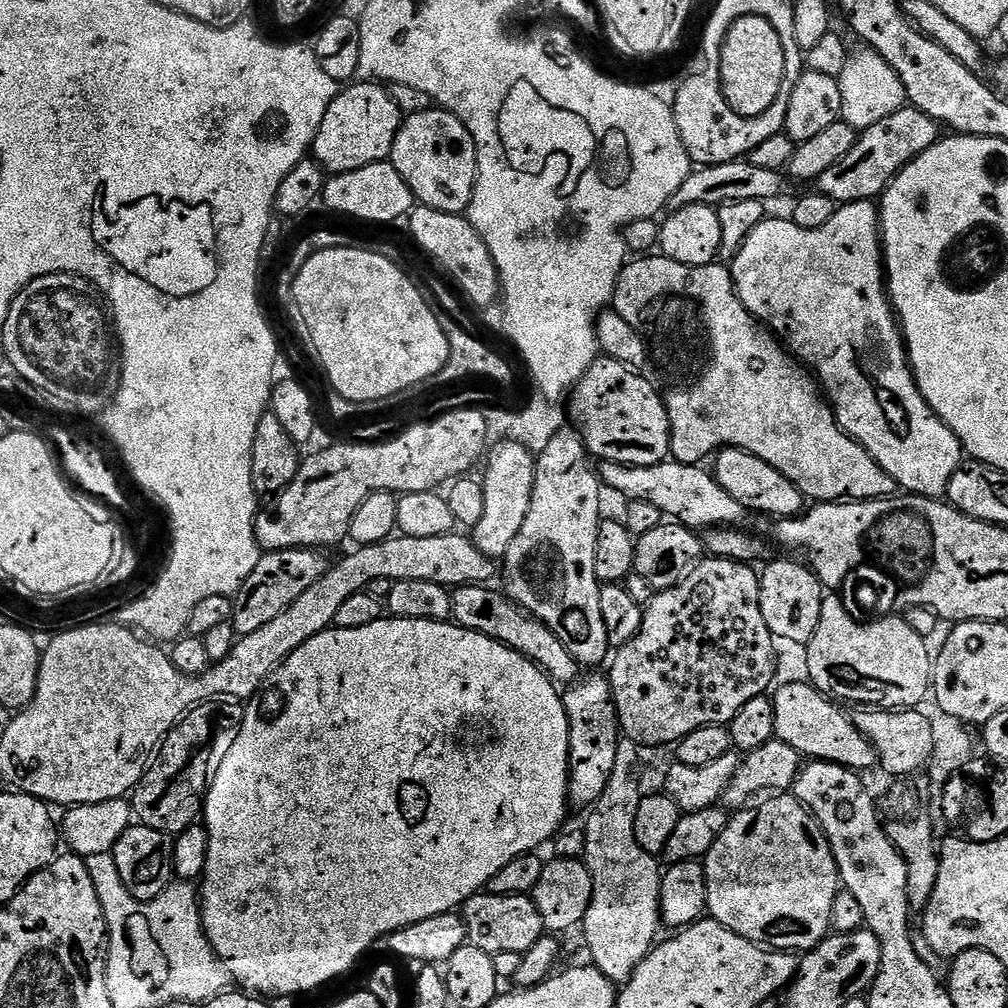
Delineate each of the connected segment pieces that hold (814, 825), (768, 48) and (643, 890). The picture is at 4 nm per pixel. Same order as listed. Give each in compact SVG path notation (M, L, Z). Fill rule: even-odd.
M776 794L765 800L768 801L761 808L749 806L735 813L722 830L720 837L714 842L714 846L708 851L707 856L703 857L704 881L708 887L707 911L710 913L711 919L717 920L722 927L728 928L734 934L738 934L742 938L746 938L750 942L754 942L765 948L797 954L811 952L813 948L816 948L824 940L827 940L830 935L834 898L842 890L840 871L832 853L832 847L829 846L828 839L824 836L824 831L820 829L820 824L817 822L816 817L796 799L795 795Z
M743 16L732 24L720 48L720 86L724 102L740 117L757 117L770 108L782 86L782 55L778 32L768 19Z
M621 737L616 744L615 764L610 781L607 782L600 799L591 807L588 820L586 824L584 823L585 854L582 859L591 874L592 900L581 929L592 958L591 963L618 986L626 984L633 970L648 956L657 941L658 928L662 926L660 919L662 867L660 868L658 864L659 859L642 850L634 838L634 819L638 802L643 796L635 773L640 762L638 752L640 752L638 744L628 737Z

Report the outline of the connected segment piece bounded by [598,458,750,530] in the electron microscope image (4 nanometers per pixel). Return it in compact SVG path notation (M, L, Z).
M671 458L663 464L654 466L630 466L618 462L603 461L599 465L600 483L625 501L650 502L650 506L658 506L658 510L669 521L682 524L685 528L703 530L721 526L744 526L750 519L748 509L743 508L716 481L711 471L703 472L703 467L695 464L680 464Z

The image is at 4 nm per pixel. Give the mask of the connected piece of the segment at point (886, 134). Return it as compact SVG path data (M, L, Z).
M905 106L890 114L890 118L882 118L882 122L874 122L874 126L863 129L857 135L854 150L820 176L818 190L834 198L837 205L853 204L859 200L875 201L910 161L930 150L941 136L941 125L934 118L922 114L922 110Z

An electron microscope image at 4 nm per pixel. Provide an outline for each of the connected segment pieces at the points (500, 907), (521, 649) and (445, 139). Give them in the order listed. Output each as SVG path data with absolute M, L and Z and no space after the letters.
M477 894L462 905L462 915L468 931L468 943L478 946L478 950L486 950L491 956L528 952L530 946L534 946L546 935L542 914L538 914L538 906L531 895L490 896Z
M466 584L455 589L452 592L452 620L466 630L486 634L486 638L494 638L522 654L531 664L537 664L557 686L571 686L581 679L582 665L570 654L570 650L566 650L562 640L542 621L534 619L509 600L503 591L496 589L495 592L492 586L483 584Z
M433 106L425 112L404 116L394 138L390 163L394 170L398 170L398 174L402 174L406 186L410 186L413 197L423 207L453 214L467 213L476 185L476 147L474 138L470 138L470 130L462 126L462 122L453 112L445 112L443 108Z

